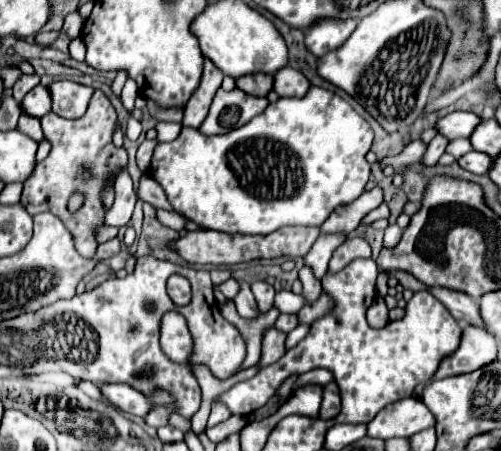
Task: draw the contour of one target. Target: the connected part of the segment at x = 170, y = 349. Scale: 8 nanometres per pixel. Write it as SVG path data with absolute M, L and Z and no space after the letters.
M167 311L161 319L161 349L169 359L183 364L188 361L193 348L185 317L177 311Z

